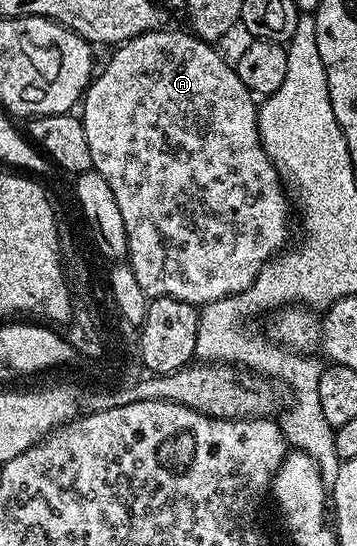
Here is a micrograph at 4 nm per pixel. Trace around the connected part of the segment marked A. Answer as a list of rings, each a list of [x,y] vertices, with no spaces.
[[[166,30],[146,31],[113,48],[114,56],[107,61],[106,68],[103,71],[101,68],[86,88],[80,103],[80,118],[84,125],[84,137],[88,137],[88,150],[92,152],[92,168],[104,177],[104,181],[108,181],[108,189],[112,189],[112,197],[116,197],[116,205],[120,205],[120,217],[124,217],[128,237],[128,262],[132,273],[136,273],[140,289],[144,289],[150,299],[172,297],[185,303],[205,305],[248,289],[264,264],[287,246],[286,234],[290,231],[286,224],[288,191],[268,153],[264,153],[262,139],[258,136],[256,99],[244,81],[240,81],[237,70],[222,60],[217,46],[206,43],[189,30]]]

